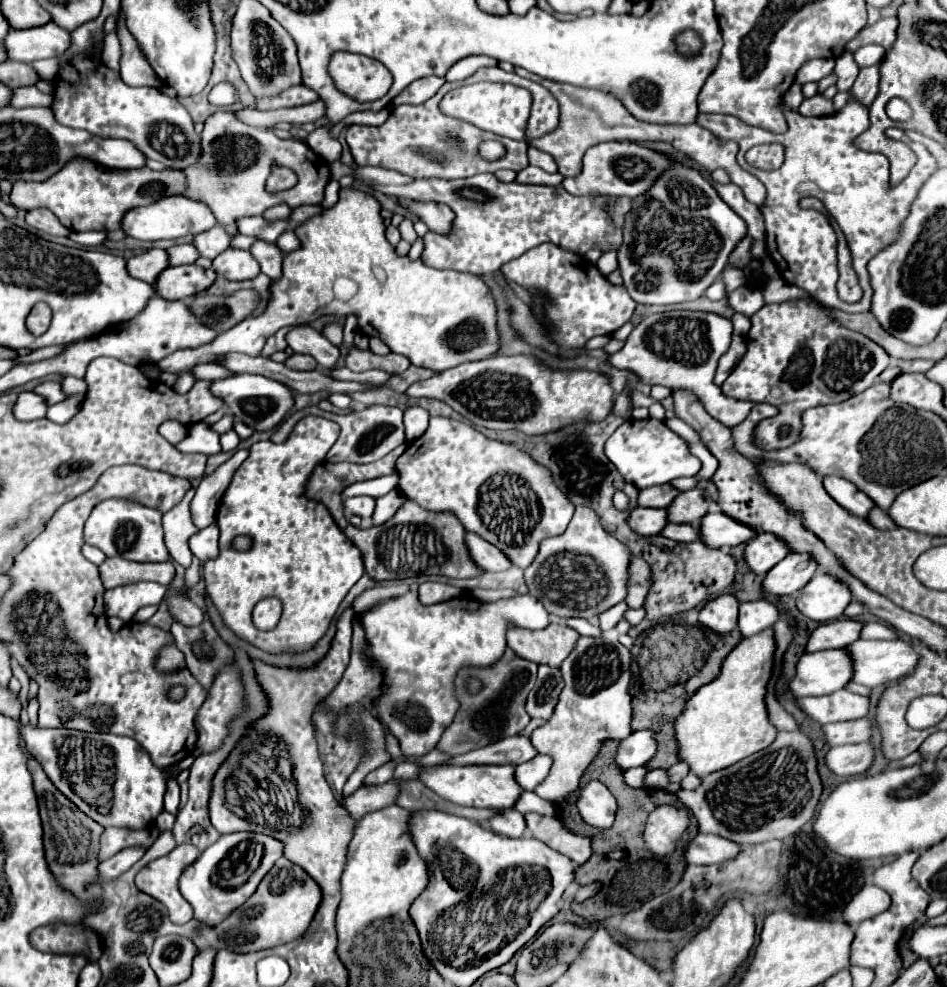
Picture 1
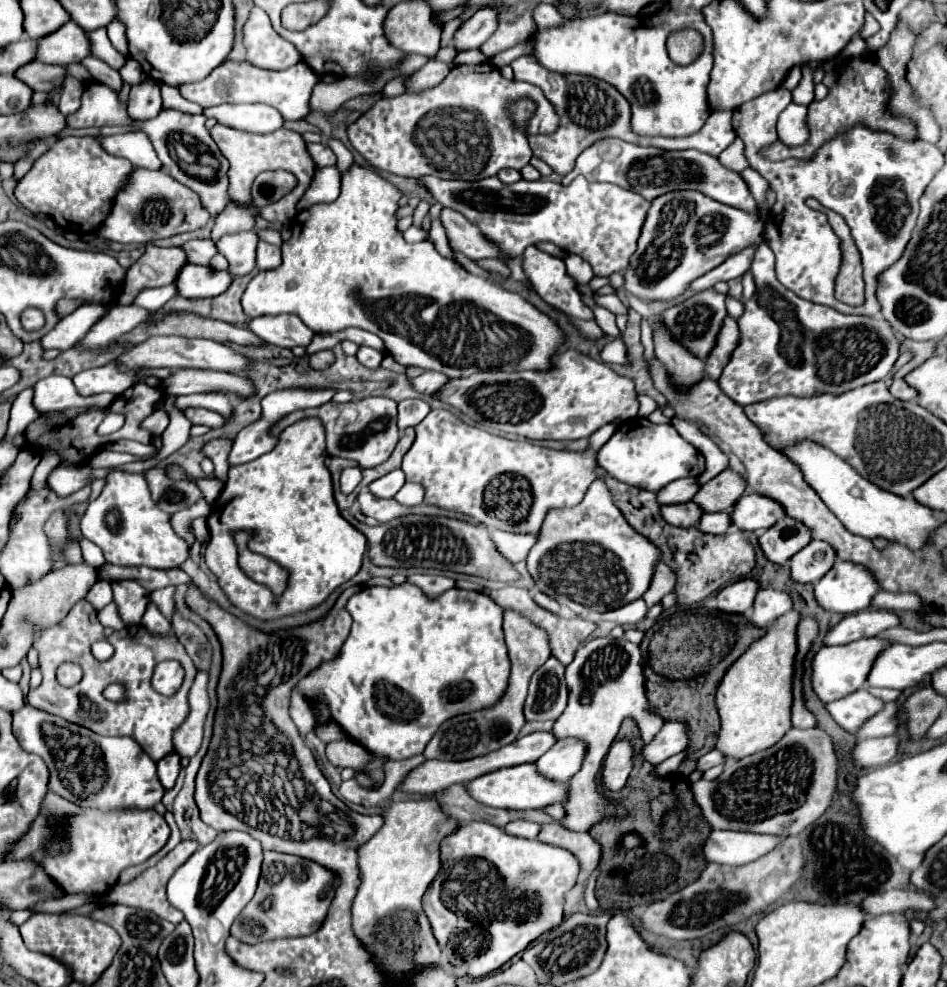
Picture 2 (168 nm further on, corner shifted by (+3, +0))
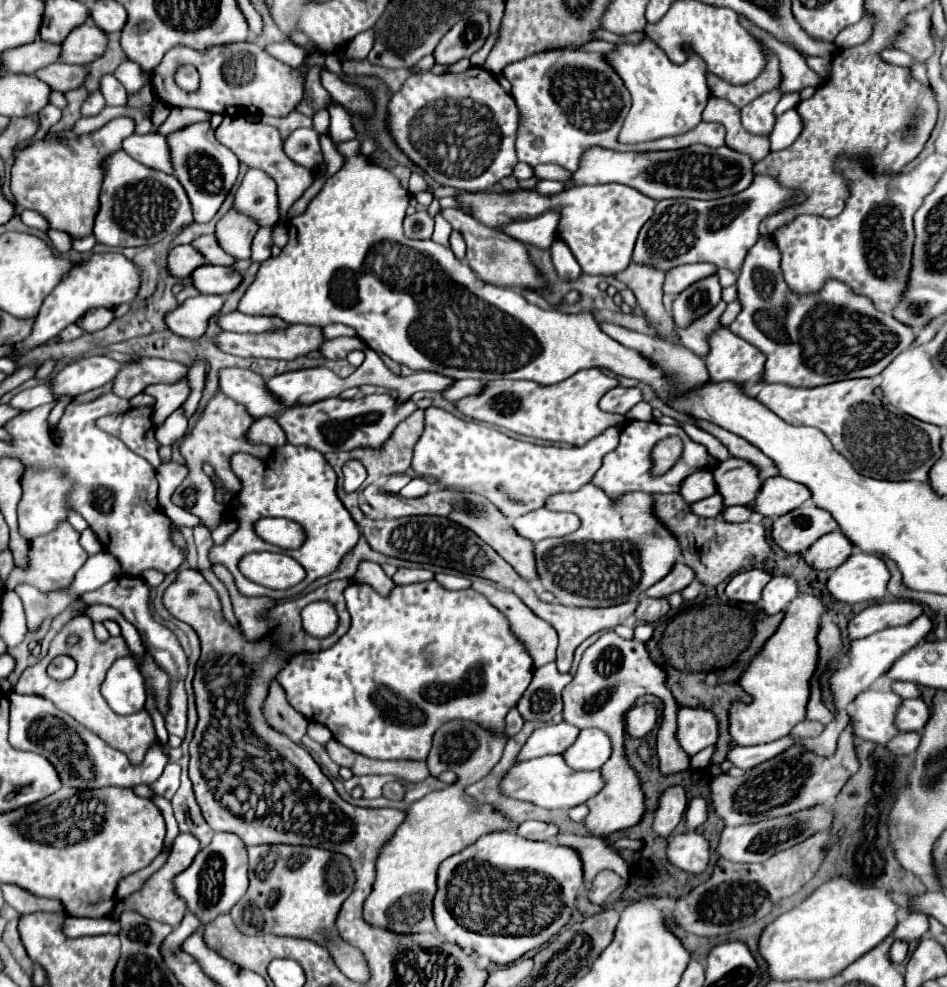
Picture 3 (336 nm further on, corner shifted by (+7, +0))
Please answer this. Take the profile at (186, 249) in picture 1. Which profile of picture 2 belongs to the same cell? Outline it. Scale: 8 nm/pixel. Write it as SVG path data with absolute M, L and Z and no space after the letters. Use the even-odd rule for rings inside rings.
M194 239L182 245L186 255L190 255L190 263L197 265L210 265L210 259L218 253L216 243L210 239Z

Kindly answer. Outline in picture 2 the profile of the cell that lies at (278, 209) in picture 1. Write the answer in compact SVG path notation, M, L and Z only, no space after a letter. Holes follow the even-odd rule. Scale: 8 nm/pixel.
M277 229L258 230L258 236L260 240L266 241L277 246L281 246L283 243L280 232Z

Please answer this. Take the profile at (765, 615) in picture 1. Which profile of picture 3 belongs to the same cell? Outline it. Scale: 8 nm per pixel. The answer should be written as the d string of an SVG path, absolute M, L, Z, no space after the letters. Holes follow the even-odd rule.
M772 577L770 583L762 591L762 599L758 607L766 615L776 615L784 611L796 595L798 591L796 591L796 583L792 577Z

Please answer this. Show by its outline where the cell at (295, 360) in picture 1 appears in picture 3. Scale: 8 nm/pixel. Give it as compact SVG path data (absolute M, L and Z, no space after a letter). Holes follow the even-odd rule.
M338 337L338 339L330 339L324 341L324 345L320 345L320 353L324 359L344 359L350 351L354 349L364 349L364 341L358 337Z

